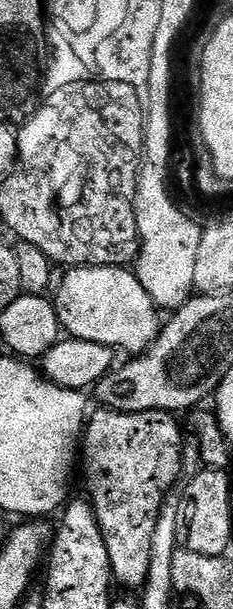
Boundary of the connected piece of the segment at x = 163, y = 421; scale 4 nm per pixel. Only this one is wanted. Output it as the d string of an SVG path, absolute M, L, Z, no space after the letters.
M97 407L88 414L84 425L83 440L79 446L79 461L85 464L85 489L87 499L93 505L93 510L99 523L99 531L103 531L103 543L107 543L107 555L111 559L111 571L113 580L119 586L126 585L129 589L140 590L147 579L147 571L151 571L151 538L155 535L155 523L159 519L159 511L163 507L166 497L174 492L177 476L181 473L181 429L177 426L177 421L172 412L164 409L155 411L139 411L138 413L120 413L114 409Z

